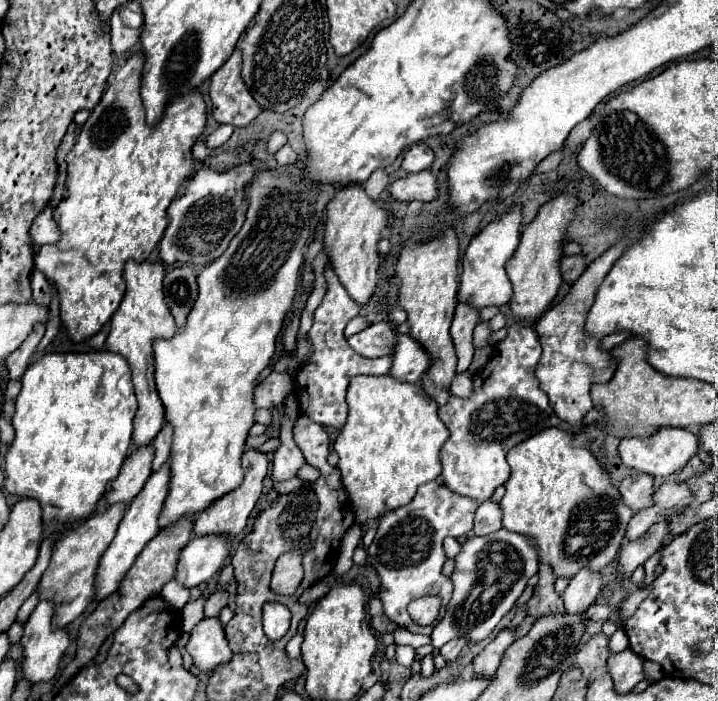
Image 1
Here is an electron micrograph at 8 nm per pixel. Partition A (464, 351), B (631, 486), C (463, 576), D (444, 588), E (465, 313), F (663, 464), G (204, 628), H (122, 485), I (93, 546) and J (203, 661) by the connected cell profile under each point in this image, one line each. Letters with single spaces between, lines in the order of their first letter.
A E
B
C
D
F
G J
H
I

